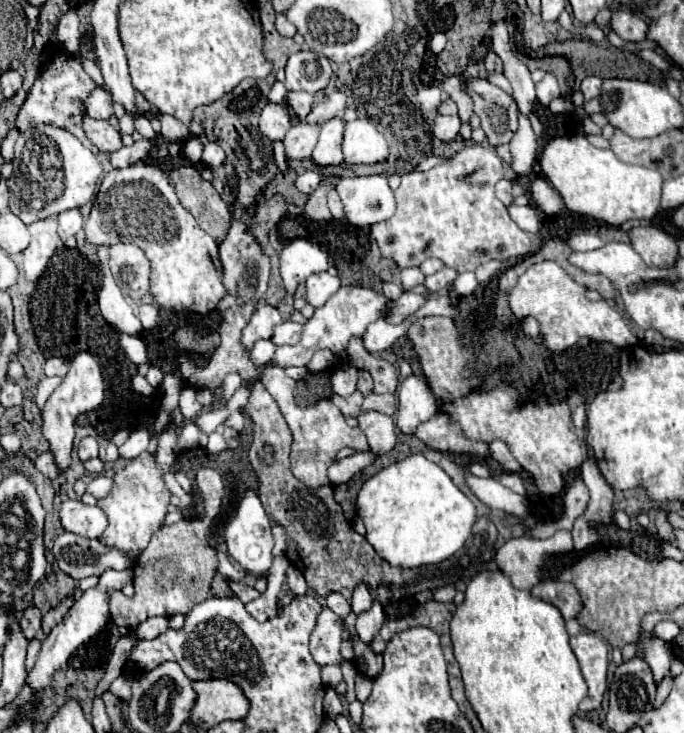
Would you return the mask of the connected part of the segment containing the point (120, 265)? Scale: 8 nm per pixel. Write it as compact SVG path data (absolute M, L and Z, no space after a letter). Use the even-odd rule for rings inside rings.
M134 243L110 247L110 271L120 291L132 299L142 299L150 289L150 261Z

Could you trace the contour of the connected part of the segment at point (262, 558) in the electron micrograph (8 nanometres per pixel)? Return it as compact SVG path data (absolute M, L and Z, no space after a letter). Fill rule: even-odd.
M246 489L236 505L234 517L228 521L224 529L228 555L234 557L246 571L252 571L256 575L266 575L272 563L272 545L270 545L270 519L264 513L264 507L256 495L256 491Z

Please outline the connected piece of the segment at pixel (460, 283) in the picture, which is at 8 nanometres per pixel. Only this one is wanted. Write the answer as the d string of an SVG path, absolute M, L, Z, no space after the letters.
M462 273L462 275L456 277L454 285L450 287L450 293L458 293L458 295L466 297L476 289L476 285L478 285L478 281L476 281L474 273Z

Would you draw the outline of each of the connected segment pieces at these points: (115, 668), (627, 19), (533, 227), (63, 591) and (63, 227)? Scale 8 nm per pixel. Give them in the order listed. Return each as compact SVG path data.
M120 637L120 641L116 643L116 647L112 649L112 657L110 657L108 667L106 667L106 675L100 681L100 685L96 687L96 693L104 693L108 689L108 685L122 673L124 663L128 661L128 657L130 657L132 649L136 647L136 643L138 643L136 637Z
M612 11L610 29L618 33L624 41L644 41L648 25L630 11Z
M508 205L508 213L512 217L512 221L522 229L522 231L528 231L528 233L538 233L540 229L540 221L538 221L538 215L534 211L534 207L518 207L518 205Z
M59 571L56 575L56 584L61 599L72 595L76 591L74 579L61 571Z
M70 209L70 211L60 213L58 223L60 223L60 233L76 235L82 229L82 213L80 213L80 209Z

